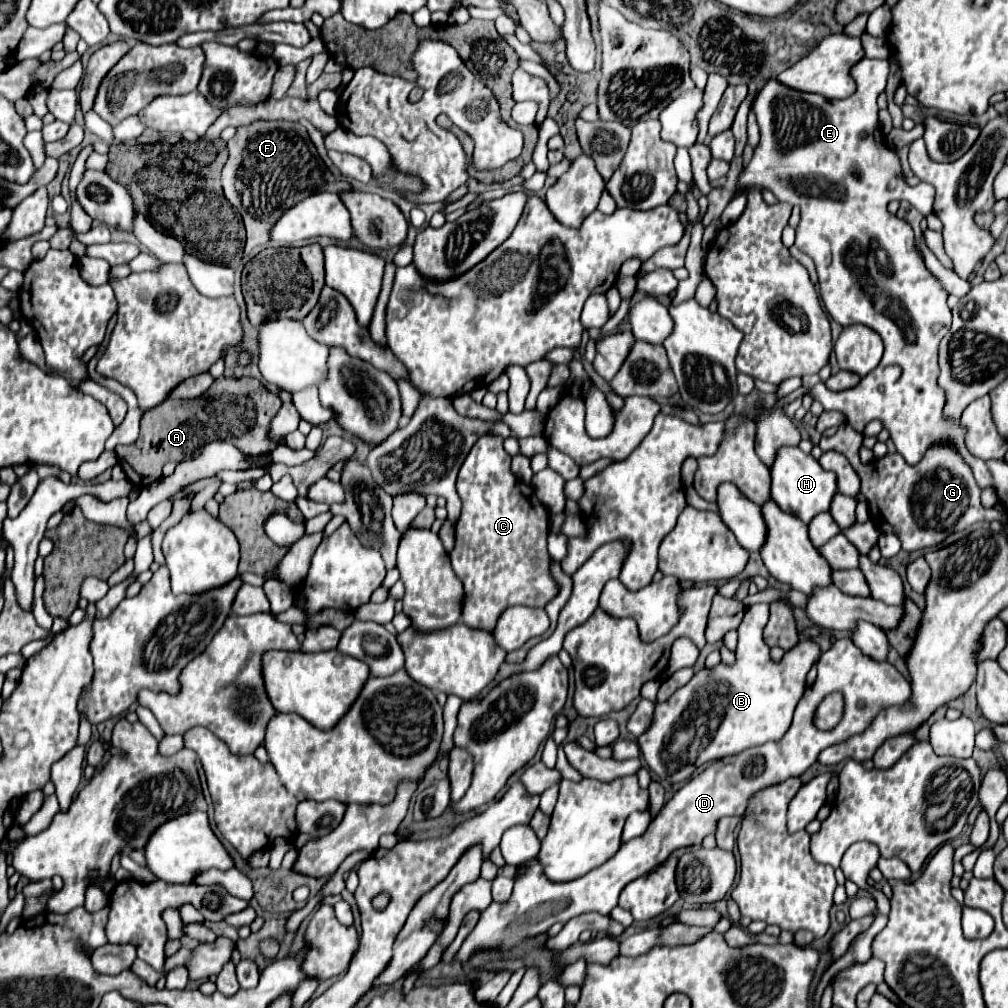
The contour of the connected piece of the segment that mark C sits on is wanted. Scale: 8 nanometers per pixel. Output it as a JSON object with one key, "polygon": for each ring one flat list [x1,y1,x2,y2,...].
{"polygon":[[484,435,468,453,460,473,456,491,462,499,462,513,456,523,456,541,450,551,450,563,458,579,464,583,466,605,462,611,462,623,472,629,494,631,496,619,514,605,524,607,540,607,544,609,560,591,560,585,550,573,552,557,548,553,548,511,536,499,532,485,522,483,510,469,512,457,502,447,500,437]]}

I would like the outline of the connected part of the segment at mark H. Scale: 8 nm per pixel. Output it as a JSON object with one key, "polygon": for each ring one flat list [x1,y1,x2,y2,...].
{"polygon":[[782,447,778,451,772,465,772,501,784,513,790,507,790,511,808,525,816,515,820,515,820,511,828,511,832,505,832,495,836,493,836,475,824,471,812,455,804,455,798,447]]}

